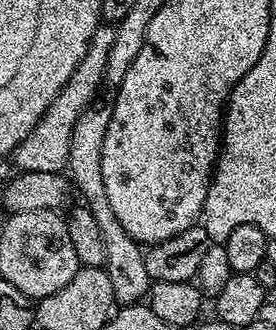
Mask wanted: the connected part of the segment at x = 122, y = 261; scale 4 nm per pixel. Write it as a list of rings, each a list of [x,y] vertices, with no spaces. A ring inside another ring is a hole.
[[[85,108],[77,124],[73,124],[66,169],[71,170],[70,181],[79,188],[79,194],[84,198],[80,199],[87,209],[93,212],[93,220],[97,220],[97,229],[101,232],[101,240],[105,246],[105,269],[113,284],[116,303],[139,304],[148,297],[151,277],[145,272],[145,260],[140,243],[131,238],[129,232],[125,232],[125,228],[121,228],[121,220],[117,220],[113,208],[109,208],[109,196],[105,196],[105,180],[101,172],[101,156],[111,112],[107,108],[91,109],[95,108]]]

